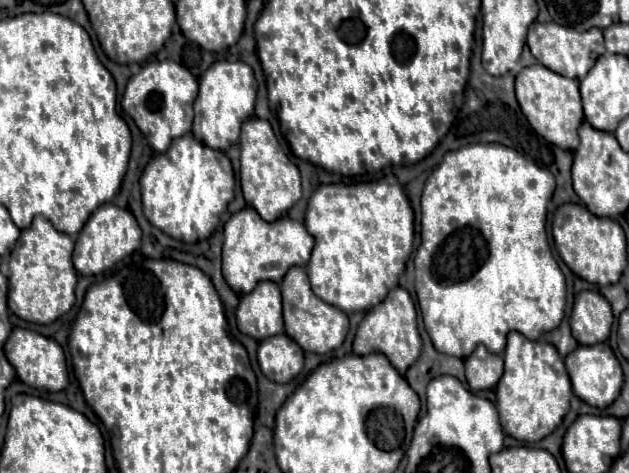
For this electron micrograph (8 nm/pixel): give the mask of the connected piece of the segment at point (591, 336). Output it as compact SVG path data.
M583 290L577 294L569 326L579 344L597 344L609 338L613 324L613 312L605 296L595 290Z

